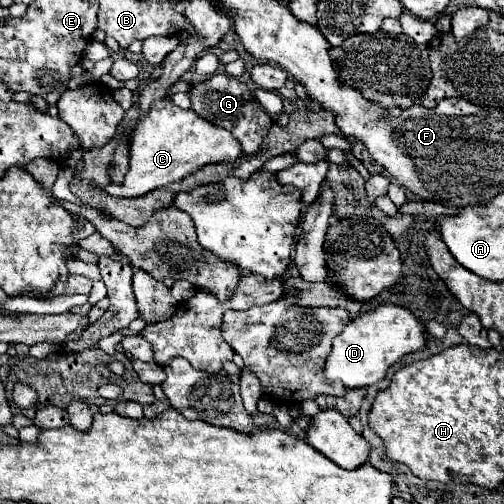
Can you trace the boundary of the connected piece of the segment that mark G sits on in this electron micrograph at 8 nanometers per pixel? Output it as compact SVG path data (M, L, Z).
M217 73L211 79L193 85L189 95L191 95L193 111L199 117L203 117L203 119L207 119L207 121L211 121L215 125L221 125L227 131L231 131L241 141L243 153L253 155L253 153L259 151L259 147L263 143L263 137L267 135L267 129L271 127L273 121L265 113L265 109L259 105L255 95L247 89L245 83L241 83L235 77L229 77L227 73Z

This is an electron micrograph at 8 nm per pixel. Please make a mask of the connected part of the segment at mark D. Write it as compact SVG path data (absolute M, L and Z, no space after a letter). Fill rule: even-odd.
M387 303L387 305L379 305L375 309L369 309L365 313L359 313L355 319L351 319L345 329L333 339L333 351L331 355L327 357L327 363L325 363L325 377L335 381L335 379L341 379L341 383L347 387L347 389L355 389L355 387L369 387L381 379L385 379L387 375L387 369L397 363L403 355L407 353L415 353L415 351L423 351L427 345L427 329L423 325L421 319L417 319L409 309L405 307L399 307L399 305L393 305L393 303Z

